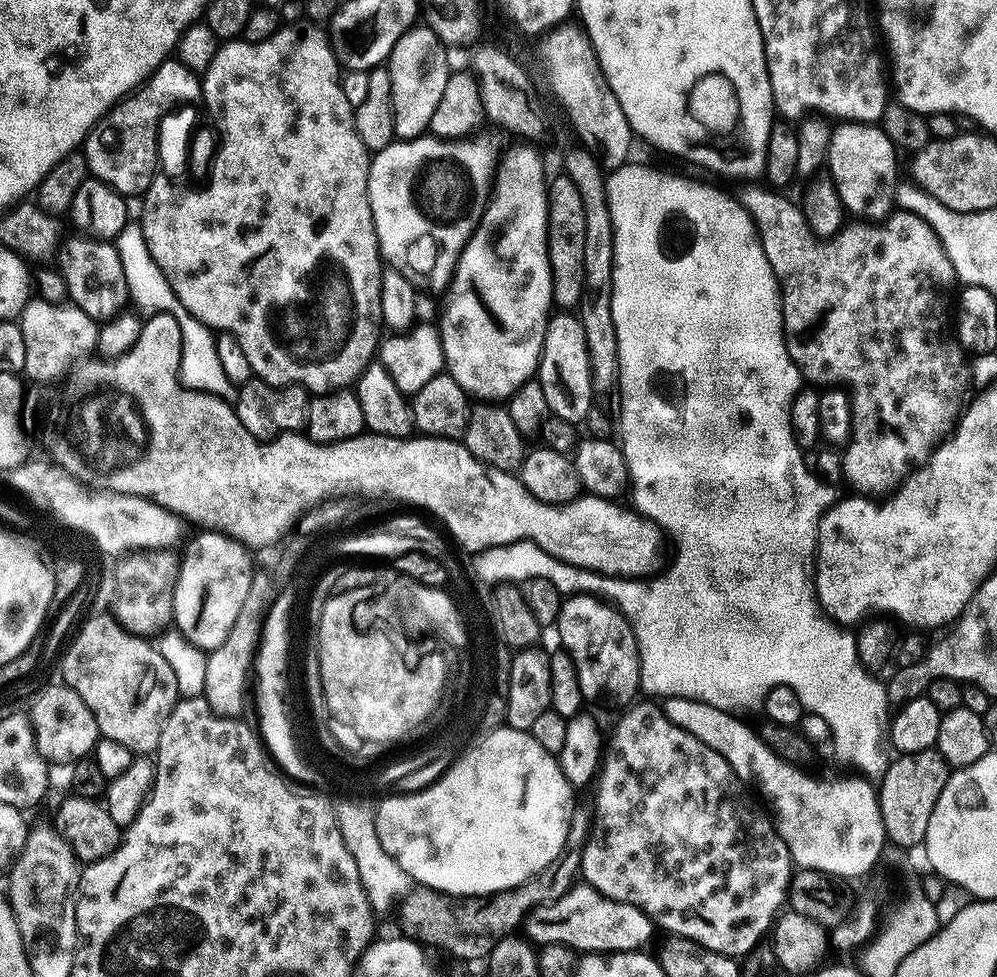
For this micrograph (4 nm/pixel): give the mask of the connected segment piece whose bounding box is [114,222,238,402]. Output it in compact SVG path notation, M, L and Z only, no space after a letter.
M129 222L117 234L114 245L126 276L129 301L133 305L136 303L141 308L141 310L139 309L141 313L165 312L170 314L170 318L174 318L174 322L178 322L178 330L182 334L180 383L185 388L193 388L229 402L235 401L238 388L237 385L230 382L230 378L226 378L226 373L222 370L222 361L218 359L213 329L198 322L198 318L194 318L194 314L190 314L190 310L186 310L186 306L182 306L182 302L178 302L178 294L174 294L170 282L166 282L166 274L162 274L158 262L154 262L154 258L150 254L150 246L146 246L146 238L142 234L142 226L139 222Z

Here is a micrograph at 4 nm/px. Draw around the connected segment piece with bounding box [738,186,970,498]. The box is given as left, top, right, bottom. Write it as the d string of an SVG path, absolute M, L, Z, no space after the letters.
M756 186L745 187L748 189L742 194L739 193L738 199L740 205L750 214L752 221L756 223L756 232L760 236L762 250L766 254L766 262L770 262L776 280L780 284L784 341L790 358L796 363L801 377L809 385L819 386L824 390L846 390L848 400L852 404L852 439L848 441L842 452L844 479L849 485L852 483L856 487L853 489L857 493L868 498L880 498L885 494L895 493L909 476L924 468L936 449L952 436L966 407L966 397L969 395L968 386L970 387L970 360L954 335L952 311L954 293L958 288L954 266L938 234L934 234L932 227L913 212L896 210L875 222L848 222L833 236L821 238L812 232L812 227L809 226L808 219L804 217L801 205L795 199L794 201L787 200L784 194L768 186L752 187Z

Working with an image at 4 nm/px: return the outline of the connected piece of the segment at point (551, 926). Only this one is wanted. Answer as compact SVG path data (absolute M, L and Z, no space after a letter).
M577 882L562 898L537 905L524 920L522 932L533 945L565 944L580 954L634 952L645 947L644 943L654 933L654 925L638 906L614 902L590 885Z

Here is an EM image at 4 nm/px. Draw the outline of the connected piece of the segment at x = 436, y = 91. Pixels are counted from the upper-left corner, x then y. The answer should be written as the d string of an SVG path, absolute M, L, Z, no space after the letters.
M413 26L394 42L386 67L390 74L390 102L394 110L394 134L397 140L413 140L425 135L442 94L446 91L449 49L426 26Z

